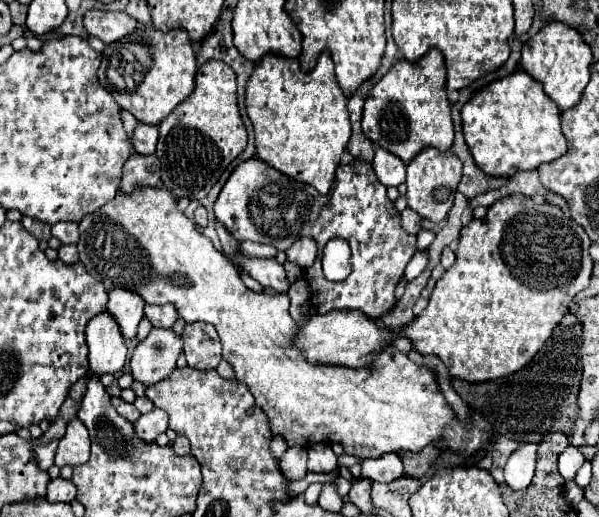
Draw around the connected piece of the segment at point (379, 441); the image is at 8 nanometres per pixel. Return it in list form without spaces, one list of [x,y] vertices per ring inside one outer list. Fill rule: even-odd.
[[[163,188],[139,190],[139,194],[129,196],[117,194],[111,202],[101,206],[99,212],[89,214],[79,222],[79,234],[81,240],[77,248],[81,262],[87,272],[105,286],[105,290],[117,286],[133,290],[147,304],[173,304],[185,322],[201,320],[217,328],[223,344],[223,358],[233,366],[235,378],[251,388],[255,406],[259,406],[269,418],[271,434],[283,436],[289,446],[335,442],[343,446],[345,454],[365,460],[379,458],[387,452],[421,452],[427,444],[441,440],[439,446],[443,450],[471,456],[495,436],[493,426],[477,410],[471,414],[471,424],[459,420],[441,394],[435,372],[417,366],[395,346],[387,346],[367,368],[309,362],[295,346],[299,324],[295,324],[289,314],[289,296],[247,290],[237,266],[215,250],[207,236],[197,232],[195,222],[177,210],[175,198]]]

